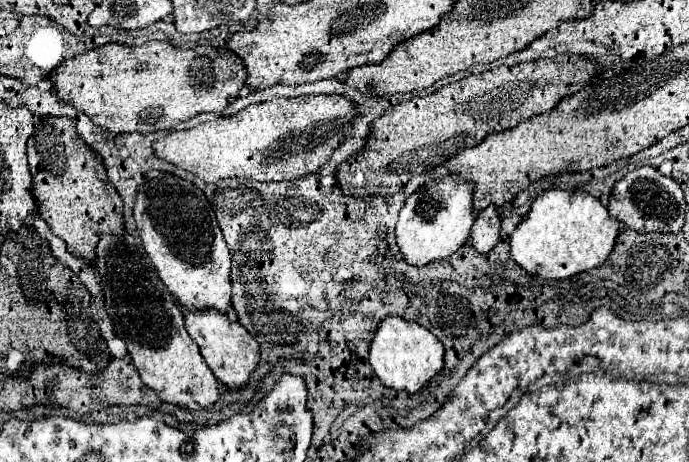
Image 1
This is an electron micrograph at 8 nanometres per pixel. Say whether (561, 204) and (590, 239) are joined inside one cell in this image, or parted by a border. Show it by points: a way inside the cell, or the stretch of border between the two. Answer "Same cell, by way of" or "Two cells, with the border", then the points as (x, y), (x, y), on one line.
Same cell, by way of (590, 238)

